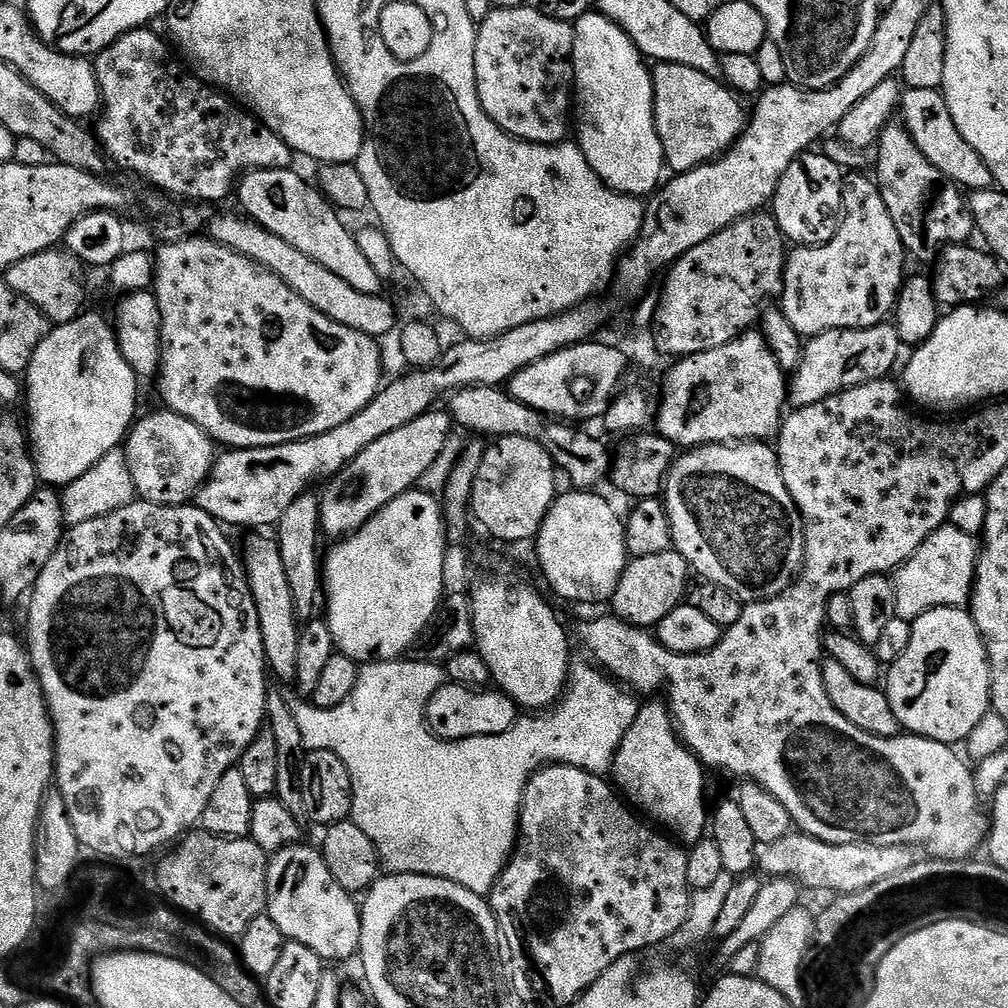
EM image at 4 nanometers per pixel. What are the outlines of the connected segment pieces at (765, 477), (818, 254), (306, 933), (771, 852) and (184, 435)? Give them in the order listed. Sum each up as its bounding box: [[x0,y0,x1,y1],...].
[[662,442,804,602],[778,174,906,338],[266,844,362,960],[758,830,922,894],[122,411,218,506]]

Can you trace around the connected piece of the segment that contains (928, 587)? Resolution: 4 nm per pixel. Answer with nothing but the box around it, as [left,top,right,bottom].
[891,523,981,622]

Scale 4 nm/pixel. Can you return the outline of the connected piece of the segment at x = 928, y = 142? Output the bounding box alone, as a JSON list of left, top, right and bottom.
[902,89,994,190]

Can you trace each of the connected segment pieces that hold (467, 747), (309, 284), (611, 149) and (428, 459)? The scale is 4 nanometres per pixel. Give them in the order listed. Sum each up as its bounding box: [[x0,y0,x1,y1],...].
[[294,658,638,897],[207,214,397,338],[572,10,666,197],[319,410,454,538]]

